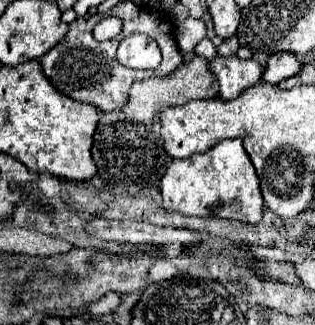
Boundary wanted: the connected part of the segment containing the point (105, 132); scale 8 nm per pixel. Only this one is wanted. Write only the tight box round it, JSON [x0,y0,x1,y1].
[93,57,219,193]

